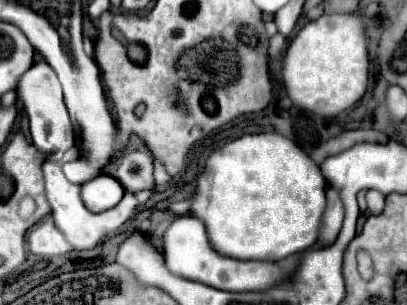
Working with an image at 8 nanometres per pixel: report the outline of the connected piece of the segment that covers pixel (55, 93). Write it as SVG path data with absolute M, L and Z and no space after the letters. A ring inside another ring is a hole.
M36 62L20 78L16 94L22 100L24 110L28 114L34 146L46 154L46 160L60 160L62 154L74 146L74 130L70 124L70 116L62 98L62 86L58 84L56 72L46 62Z

